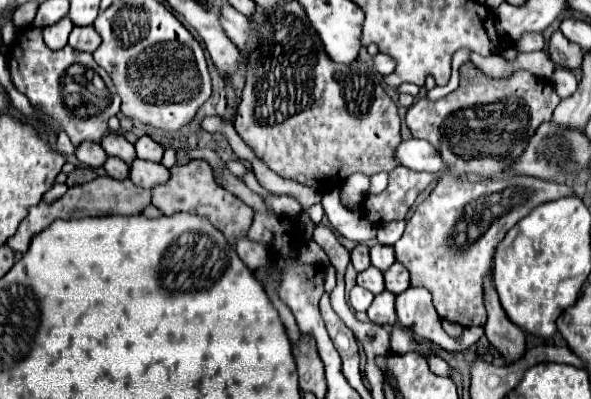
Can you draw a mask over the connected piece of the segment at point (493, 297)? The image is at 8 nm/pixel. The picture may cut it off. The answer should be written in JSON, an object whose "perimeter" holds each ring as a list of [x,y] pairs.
{"perimeter":[[[485,281],[485,307],[489,315],[485,325],[489,343],[503,355],[507,365],[519,361],[525,355],[525,333],[509,321],[509,317],[501,309],[495,287],[489,281]]]}

